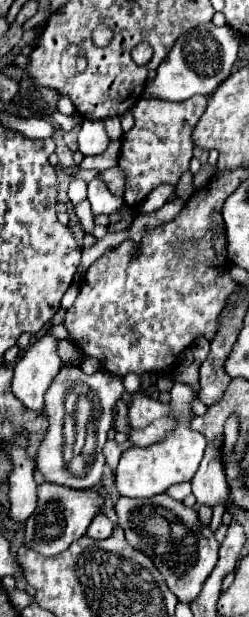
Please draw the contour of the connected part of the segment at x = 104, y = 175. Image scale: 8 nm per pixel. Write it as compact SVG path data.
M115 166L115 168L109 168L109 170L103 170L99 174L99 178L107 184L107 188L117 196L117 198L123 198L123 188L125 188L125 176L121 176L121 170Z

